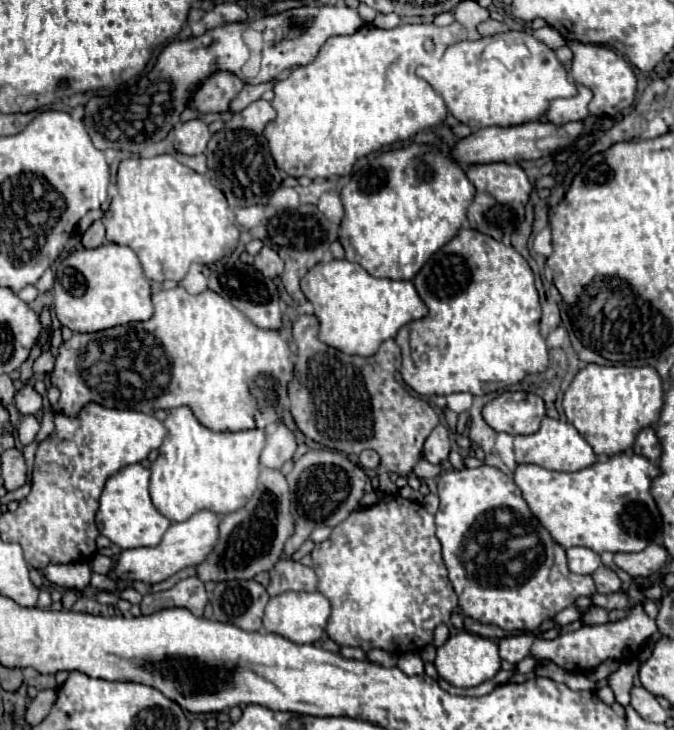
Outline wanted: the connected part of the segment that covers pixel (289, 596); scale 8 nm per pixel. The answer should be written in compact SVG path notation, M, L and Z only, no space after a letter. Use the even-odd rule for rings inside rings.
M284 592L266 604L264 628L272 634L280 634L296 644L314 644L322 638L330 616L330 602L320 592Z

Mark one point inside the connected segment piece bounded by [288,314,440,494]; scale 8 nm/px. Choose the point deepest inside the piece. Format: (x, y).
(347, 403)

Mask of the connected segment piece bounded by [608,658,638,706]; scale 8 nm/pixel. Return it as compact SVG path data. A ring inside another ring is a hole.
M628 660L628 662L622 662L620 668L608 676L608 686L612 686L612 692L616 694L616 700L620 704L628 704L630 702L630 696L628 696L628 690L634 682L634 676L638 674L638 660ZM632 666L632 668L628 668Z

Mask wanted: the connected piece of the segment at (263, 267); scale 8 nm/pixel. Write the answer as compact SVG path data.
M264 246L256 256L254 256L254 268L260 270L262 274L266 274L268 278L276 278L282 274L284 270L284 262L280 260L280 256L270 250L268 246Z

